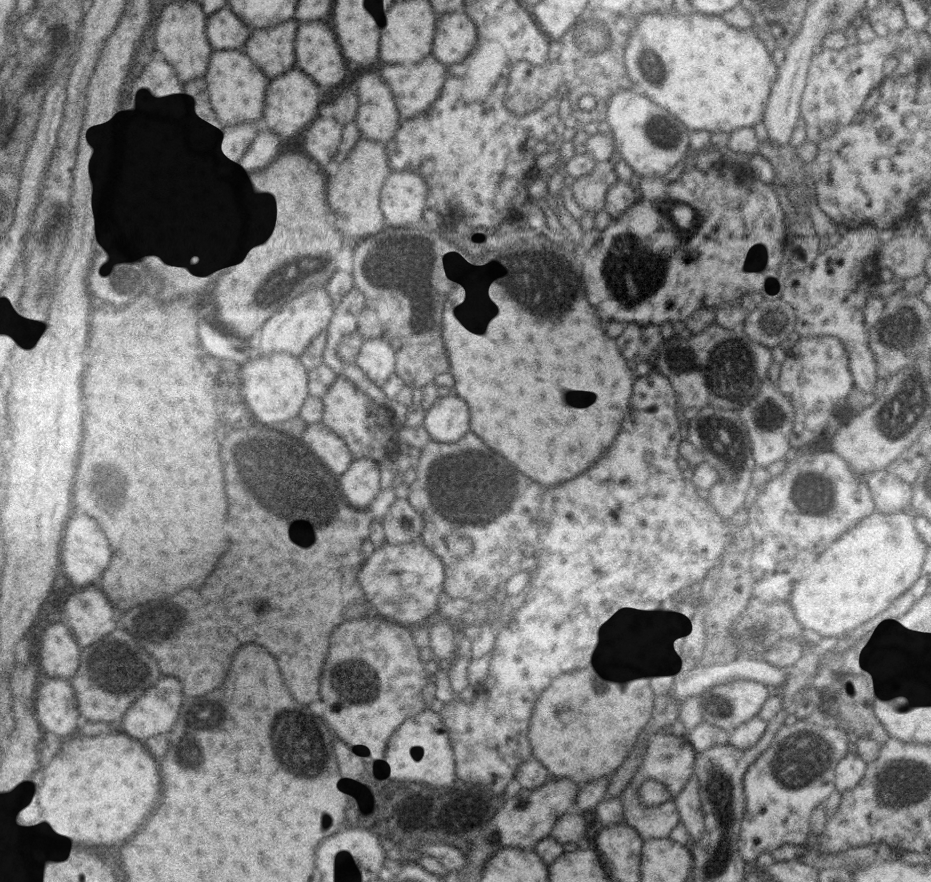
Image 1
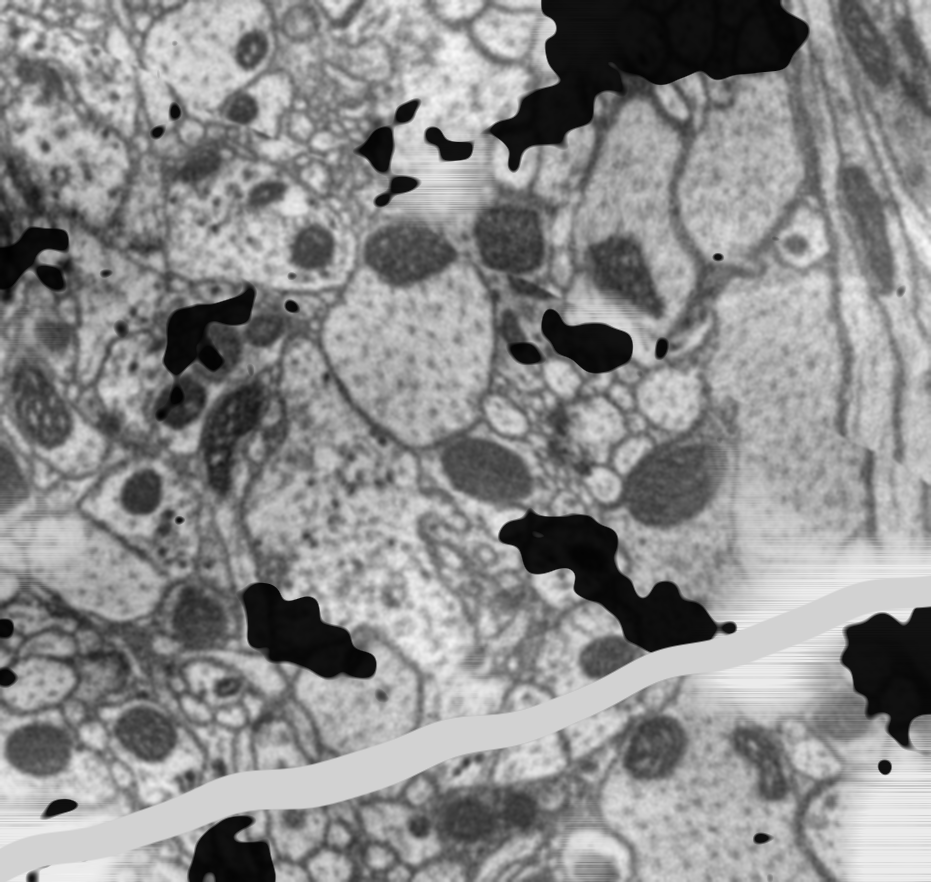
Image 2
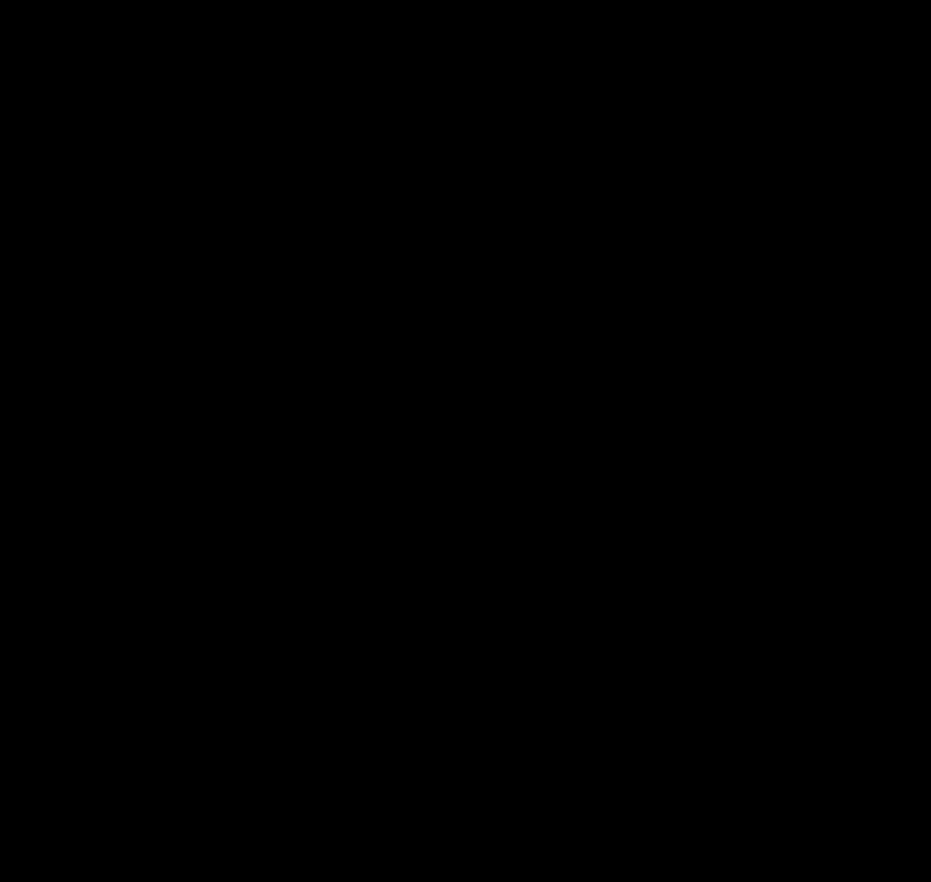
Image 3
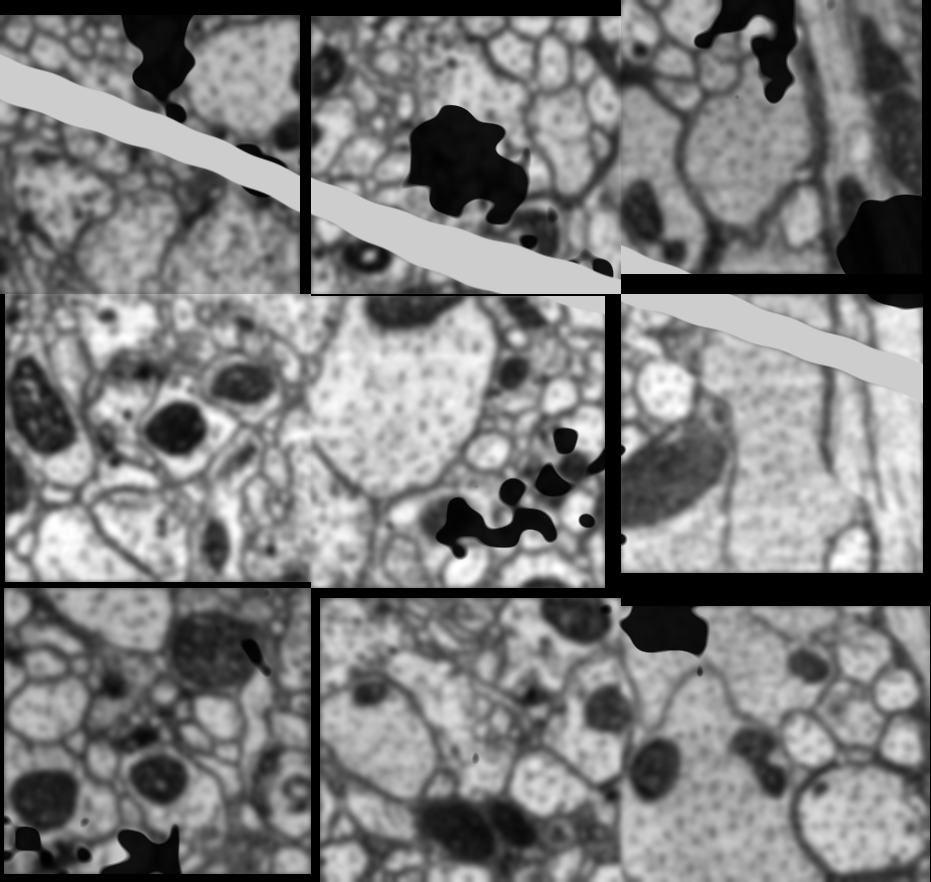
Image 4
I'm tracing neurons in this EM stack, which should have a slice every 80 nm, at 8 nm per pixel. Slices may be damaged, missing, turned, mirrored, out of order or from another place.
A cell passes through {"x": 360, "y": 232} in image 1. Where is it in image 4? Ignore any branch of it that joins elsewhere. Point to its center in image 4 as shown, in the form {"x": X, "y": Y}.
{"x": 560, "y": 125}

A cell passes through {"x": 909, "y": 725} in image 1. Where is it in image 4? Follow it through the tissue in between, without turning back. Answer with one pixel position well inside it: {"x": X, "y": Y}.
{"x": 44, "y": 712}

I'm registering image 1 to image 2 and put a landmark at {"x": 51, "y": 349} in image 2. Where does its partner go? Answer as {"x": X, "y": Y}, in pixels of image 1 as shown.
{"x": 895, "y": 343}

